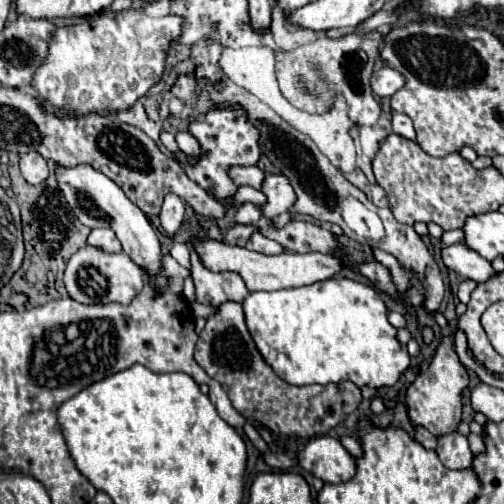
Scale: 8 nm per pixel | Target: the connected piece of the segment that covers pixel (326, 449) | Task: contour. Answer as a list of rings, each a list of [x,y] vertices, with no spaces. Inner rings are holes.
[[[313,437],[299,453],[299,465],[325,483],[343,483],[355,475],[355,459],[343,449],[339,439]]]

